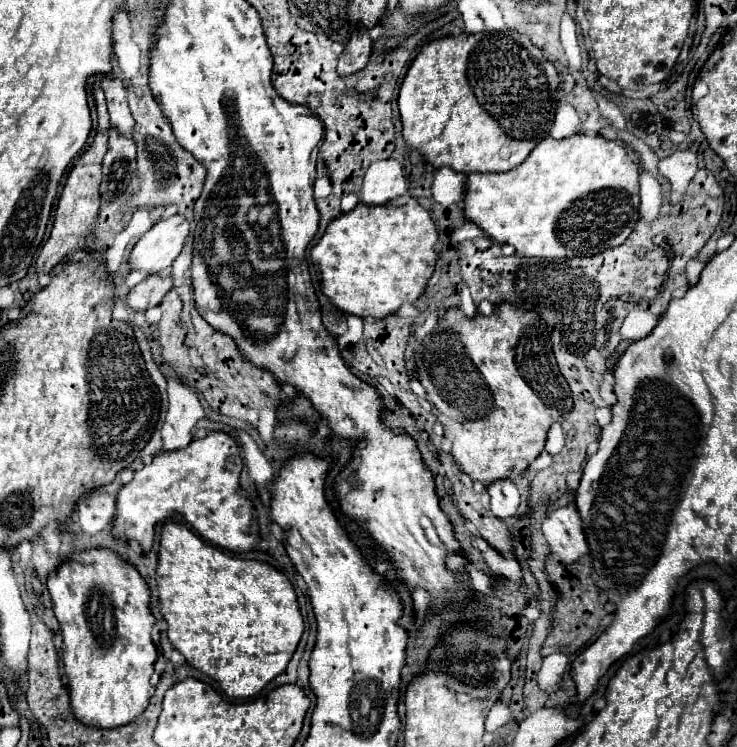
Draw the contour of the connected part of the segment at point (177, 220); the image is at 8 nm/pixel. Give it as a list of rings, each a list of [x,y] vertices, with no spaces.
[[[175,214],[165,220],[159,220],[141,240],[133,246],[129,256],[129,268],[141,270],[147,274],[159,274],[183,250],[183,242],[189,234],[189,222]]]

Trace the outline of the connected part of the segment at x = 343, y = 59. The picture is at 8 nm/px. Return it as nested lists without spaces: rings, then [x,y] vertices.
[[[357,28],[351,34],[351,40],[347,42],[343,54],[339,56],[339,64],[337,64],[337,72],[339,76],[349,76],[359,72],[361,68],[365,68],[365,64],[369,62],[371,56],[371,38],[369,38],[369,30],[367,28]]]

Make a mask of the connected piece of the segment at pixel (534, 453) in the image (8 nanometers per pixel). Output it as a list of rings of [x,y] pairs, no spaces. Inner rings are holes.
[[[511,304],[497,306],[491,316],[477,314],[473,320],[465,318],[461,310],[451,308],[439,318],[435,330],[423,338],[417,352],[419,382],[427,390],[433,414],[445,428],[445,438],[453,444],[451,454],[459,468],[485,486],[499,478],[521,476],[543,452],[547,432],[551,424],[559,420],[559,410],[545,402],[547,388],[553,388],[553,384],[557,388],[567,388],[551,350],[549,332],[541,318],[533,310],[515,308]]]

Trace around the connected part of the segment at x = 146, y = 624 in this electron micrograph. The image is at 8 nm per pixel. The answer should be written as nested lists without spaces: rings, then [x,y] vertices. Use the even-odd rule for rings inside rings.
[[[97,548],[75,554],[63,562],[57,572],[49,574],[47,588],[51,592],[53,610],[63,634],[63,664],[69,686],[71,708],[83,724],[95,728],[117,728],[135,720],[147,708],[151,698],[151,674],[157,660],[157,648],[151,638],[155,616],[151,612],[151,590],[141,574],[121,556]]]

